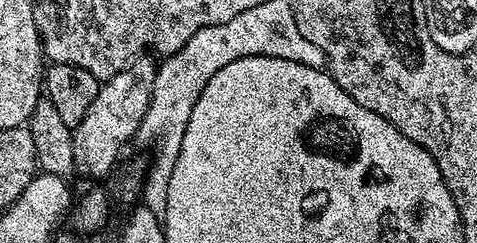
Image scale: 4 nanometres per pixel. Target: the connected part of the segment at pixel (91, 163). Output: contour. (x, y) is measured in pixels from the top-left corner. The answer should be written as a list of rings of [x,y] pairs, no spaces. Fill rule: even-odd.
[[[124,69],[108,82],[101,83],[87,115],[73,127],[72,154],[75,171],[79,175],[104,177],[113,168],[124,144],[135,139],[144,114],[150,107],[151,92],[149,81],[132,71]]]

